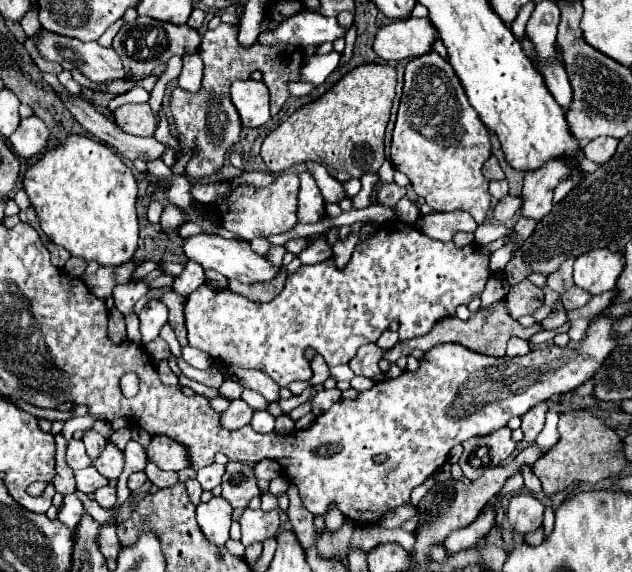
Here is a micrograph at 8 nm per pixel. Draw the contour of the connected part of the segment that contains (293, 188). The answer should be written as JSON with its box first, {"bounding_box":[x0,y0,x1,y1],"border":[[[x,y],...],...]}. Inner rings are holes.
{"bounding_box":[217,173,299,241],"border":[[[281,173],[277,175],[275,185],[269,185],[267,189],[255,189],[255,187],[237,189],[231,195],[231,201],[219,205],[217,211],[223,221],[223,227],[227,231],[239,233],[241,239],[245,241],[253,241],[257,237],[271,237],[295,227],[297,193],[299,193],[299,177],[293,173]]]}

